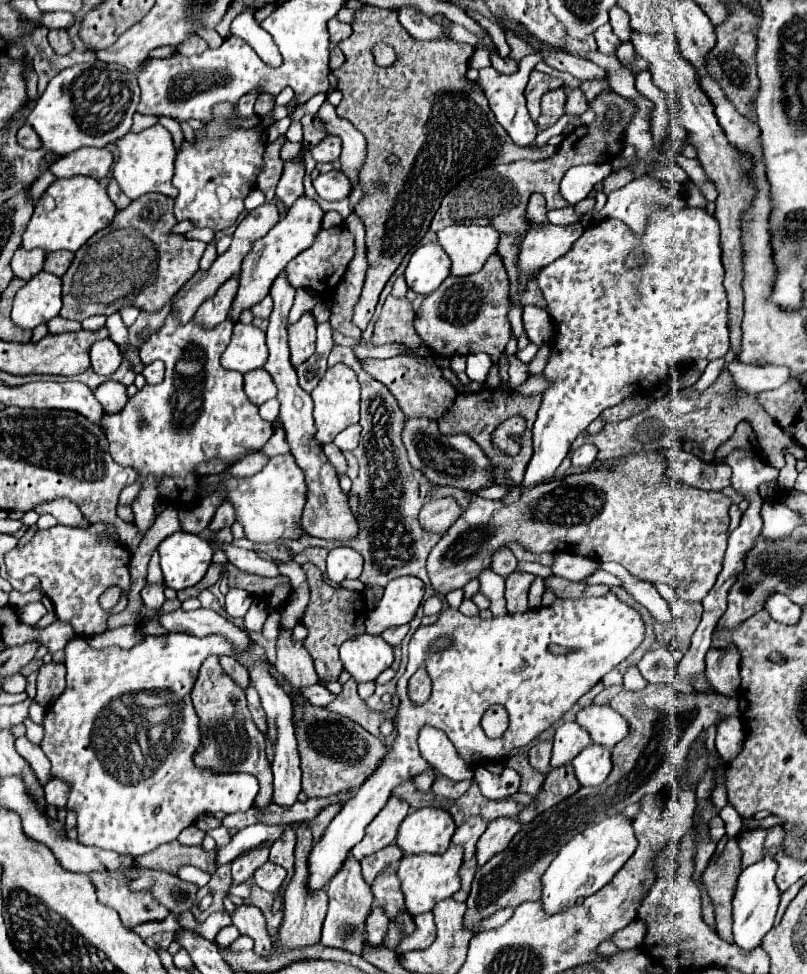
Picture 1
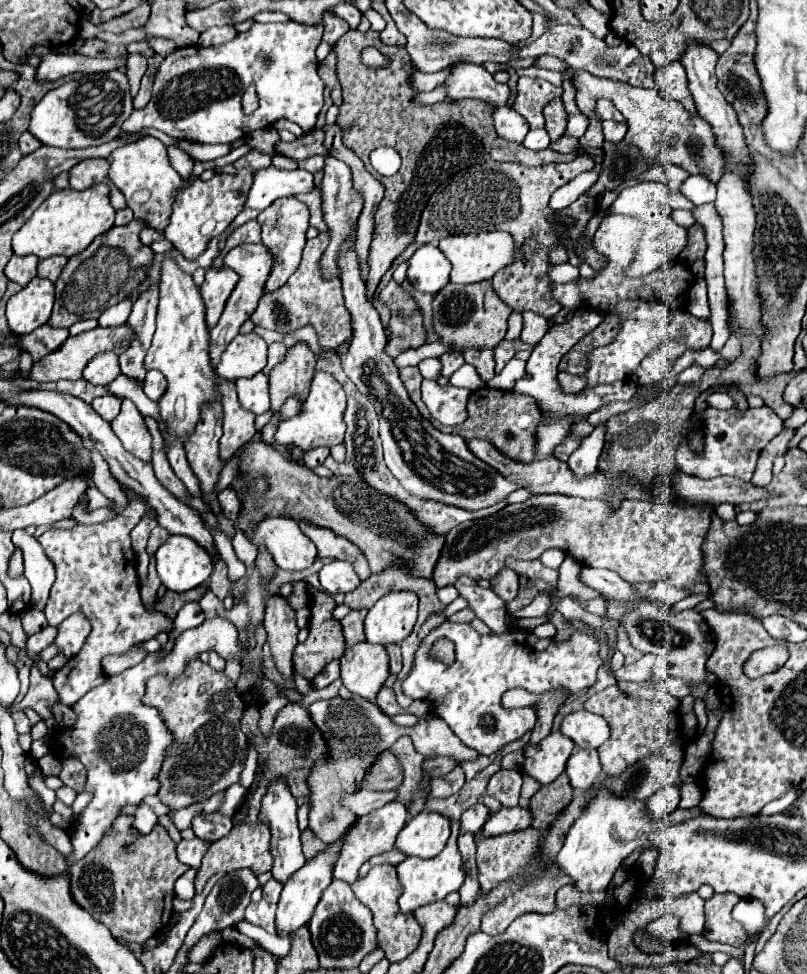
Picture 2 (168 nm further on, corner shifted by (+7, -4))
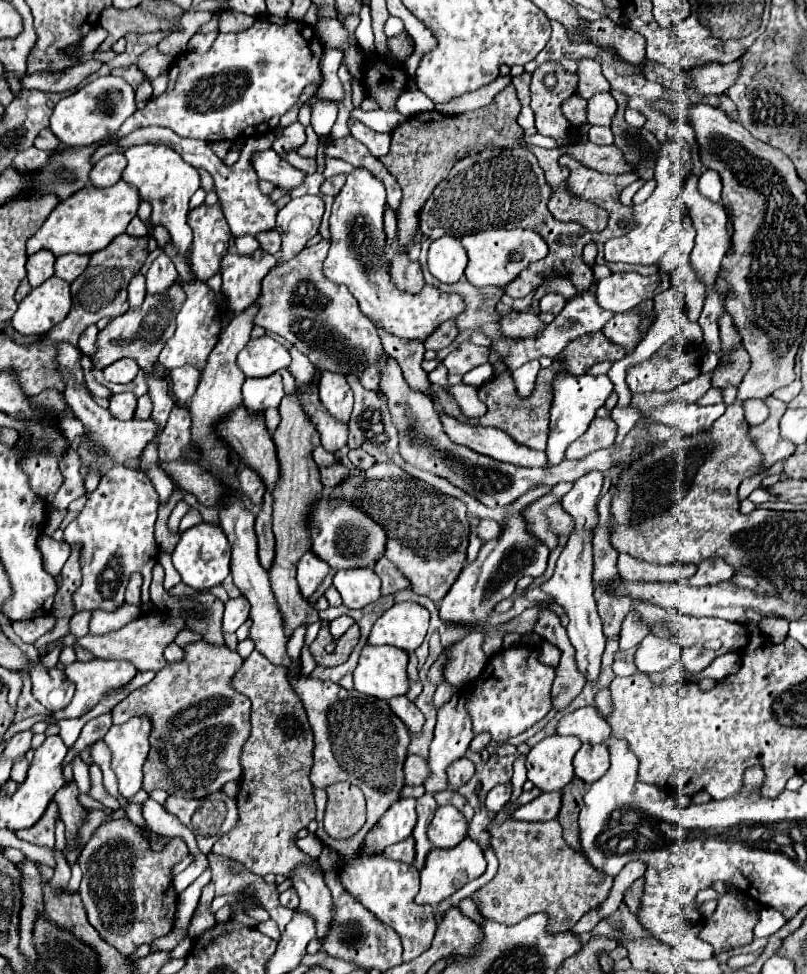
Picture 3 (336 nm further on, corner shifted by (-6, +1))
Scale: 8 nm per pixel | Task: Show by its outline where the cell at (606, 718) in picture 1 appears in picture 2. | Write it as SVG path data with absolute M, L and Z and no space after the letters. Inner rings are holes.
M586 709L566 715L560 731L582 749L598 749L610 737L610 729L604 717L594 715Z

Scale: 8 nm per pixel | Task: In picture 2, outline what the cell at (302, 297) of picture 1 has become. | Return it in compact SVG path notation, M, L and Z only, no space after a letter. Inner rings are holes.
M274 342L268 347L268 361L263 373L268 375L270 371L284 359L287 348L282 342Z

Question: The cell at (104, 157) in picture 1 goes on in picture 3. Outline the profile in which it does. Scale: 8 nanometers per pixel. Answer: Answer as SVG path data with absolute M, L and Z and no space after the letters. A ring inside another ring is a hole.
M109 154L103 156L91 170L91 184L93 186L113 186L121 180L121 174L127 166L127 160L123 154Z

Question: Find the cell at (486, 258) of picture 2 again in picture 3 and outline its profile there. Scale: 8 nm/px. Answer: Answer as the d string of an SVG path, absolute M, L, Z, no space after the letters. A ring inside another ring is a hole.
M485 230L471 236L463 236L461 244L469 254L469 266L465 270L465 276L477 288L507 286L511 280L517 278L517 274L521 274L523 268L545 258L549 252L545 240L533 230Z

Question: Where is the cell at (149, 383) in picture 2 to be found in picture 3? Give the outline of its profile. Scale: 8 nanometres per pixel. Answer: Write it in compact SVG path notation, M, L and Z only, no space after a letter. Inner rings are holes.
M181 366L171 370L171 380L173 380L173 394L179 398L181 404L189 404L191 396L197 390L197 384L201 380L201 370L189 366Z

